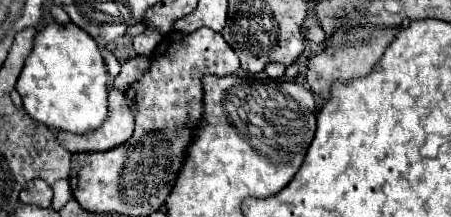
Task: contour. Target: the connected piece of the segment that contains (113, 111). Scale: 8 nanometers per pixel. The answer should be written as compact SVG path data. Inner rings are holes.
M115 88L109 90L107 110L109 110L107 120L97 130L91 130L85 134L59 132L57 140L61 142L61 146L65 146L73 154L73 152L111 150L111 148L117 148L119 144L125 144L133 132L133 116L125 102L123 92Z

